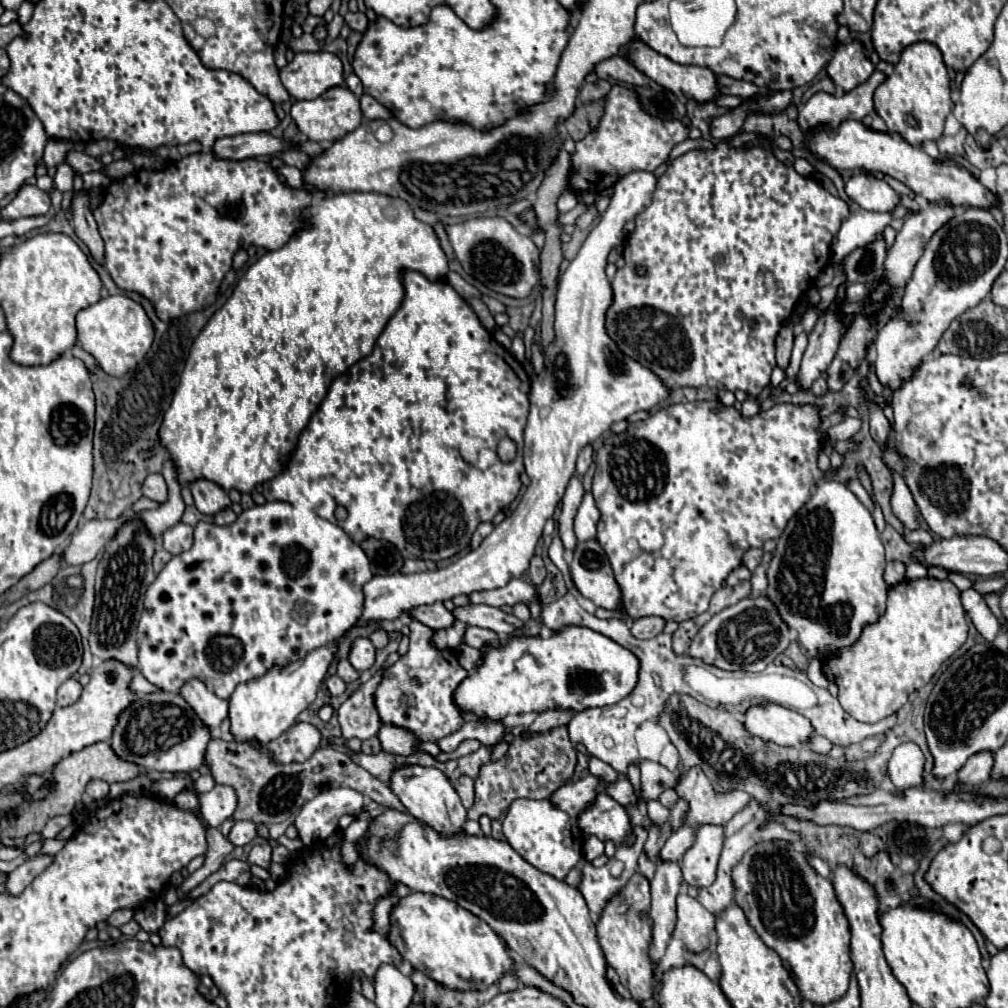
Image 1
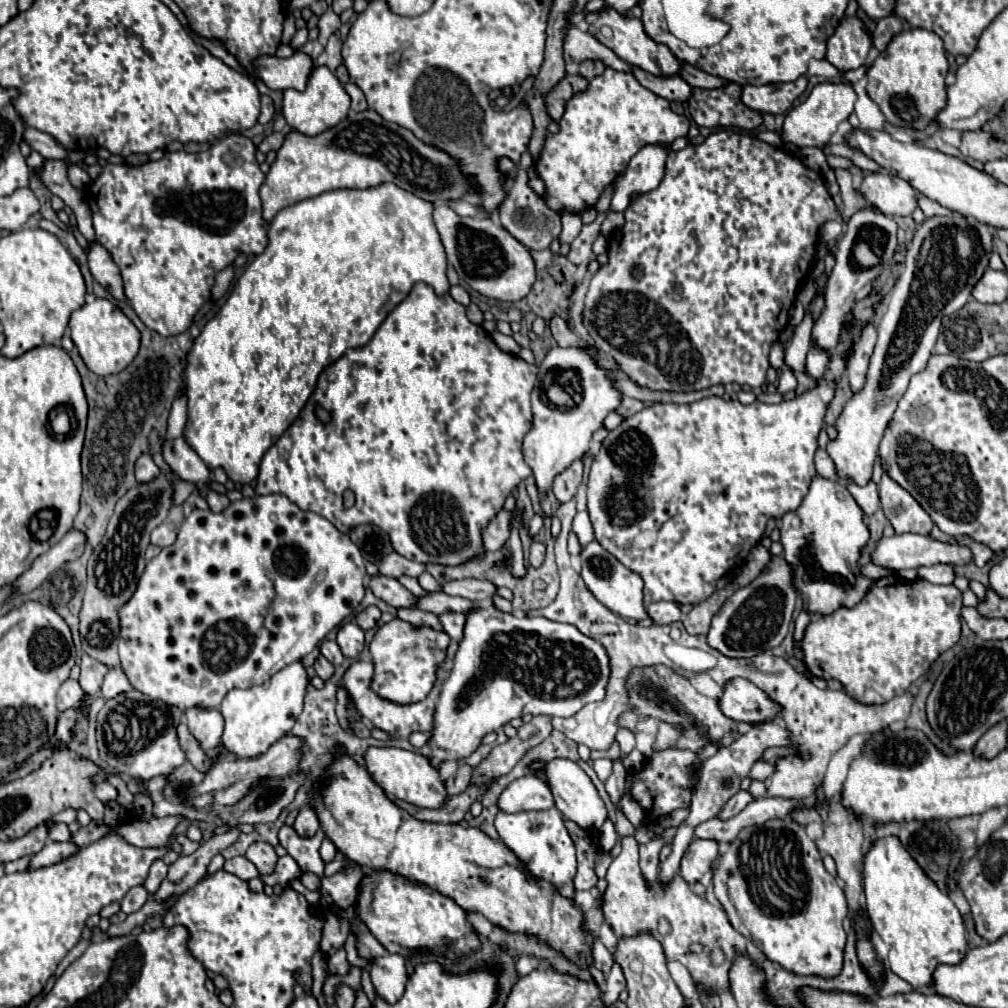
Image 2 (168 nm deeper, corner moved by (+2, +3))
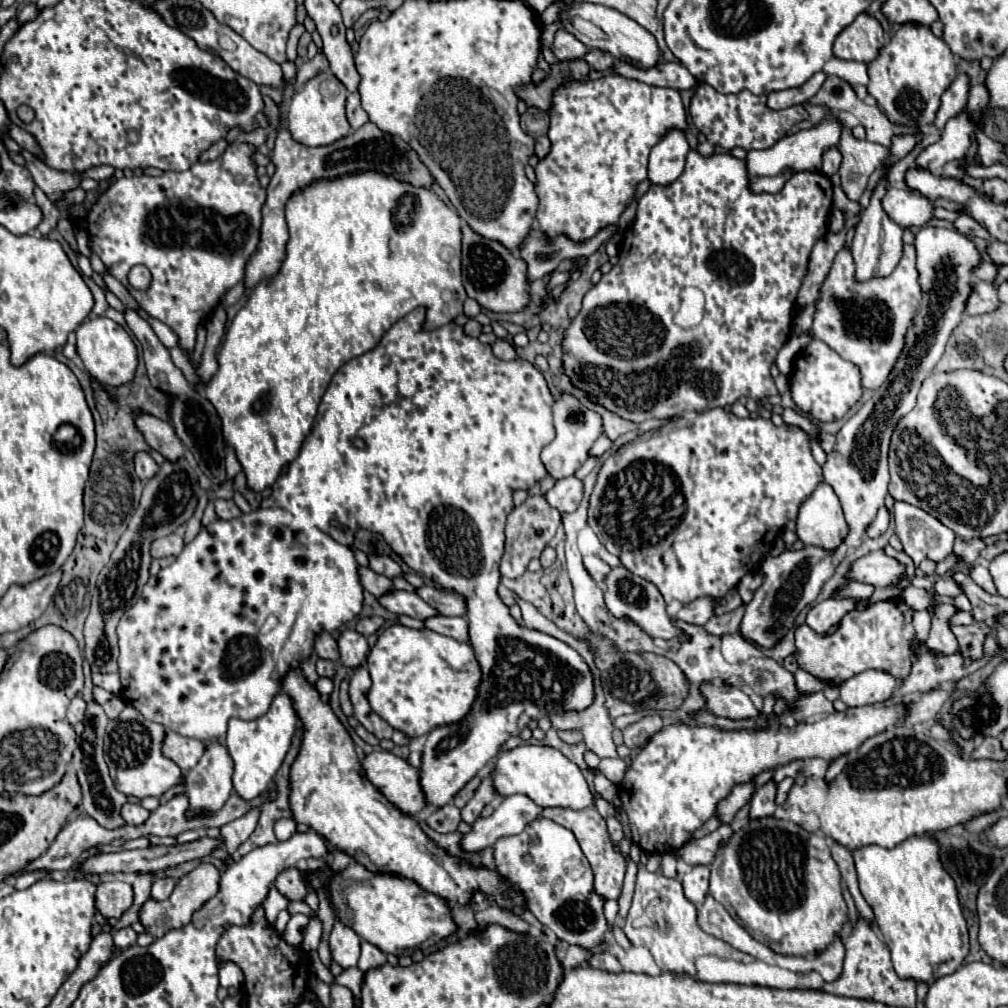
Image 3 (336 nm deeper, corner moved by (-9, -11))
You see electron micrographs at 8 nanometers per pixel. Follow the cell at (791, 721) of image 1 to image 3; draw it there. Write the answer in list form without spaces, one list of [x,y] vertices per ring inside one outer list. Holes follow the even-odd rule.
[[[702,682],[700,692],[706,698],[708,712],[712,712],[714,716],[722,716],[730,720],[758,716],[758,710],[754,708],[752,700],[734,686],[728,686],[728,684],[716,686],[714,682]]]

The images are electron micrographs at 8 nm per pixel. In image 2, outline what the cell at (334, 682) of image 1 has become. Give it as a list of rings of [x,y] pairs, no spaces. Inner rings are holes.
[[[319,656],[317,662],[315,662],[315,672],[317,672],[317,676],[319,676],[323,682],[327,682],[327,680],[331,680],[335,668],[333,668],[333,664],[331,664],[327,658]]]

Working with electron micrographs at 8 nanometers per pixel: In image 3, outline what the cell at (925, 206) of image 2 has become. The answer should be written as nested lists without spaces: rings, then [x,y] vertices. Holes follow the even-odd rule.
[[[962,214],[956,222],[956,228],[962,232],[962,234],[972,234],[972,236],[980,236],[980,238],[990,238],[990,234],[988,234],[988,230],[984,228],[984,226],[980,226],[974,218],[970,218],[970,216],[966,216],[966,214]]]

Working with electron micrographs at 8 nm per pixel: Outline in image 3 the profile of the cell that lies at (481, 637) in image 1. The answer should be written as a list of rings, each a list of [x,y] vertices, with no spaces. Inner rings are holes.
[[[436,614],[434,618],[426,618],[424,626],[434,630],[434,632],[438,632],[438,634],[456,638],[460,642],[468,640],[468,620],[464,616],[442,616],[442,614]]]

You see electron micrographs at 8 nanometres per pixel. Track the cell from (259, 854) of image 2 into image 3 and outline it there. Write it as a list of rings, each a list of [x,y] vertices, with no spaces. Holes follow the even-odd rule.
[[[296,868],[284,870],[276,878],[274,886],[280,890],[282,896],[286,896],[292,902],[304,902],[304,898],[306,898],[306,884],[302,882],[302,878],[300,878],[300,874],[298,874]]]

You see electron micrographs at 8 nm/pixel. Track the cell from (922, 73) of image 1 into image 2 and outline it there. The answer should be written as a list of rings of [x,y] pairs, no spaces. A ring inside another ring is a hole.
[[[911,28],[893,36],[889,48],[879,54],[867,72],[867,94],[881,108],[889,124],[899,128],[925,130],[939,108],[947,104],[945,76],[949,72],[943,40],[929,30]]]

